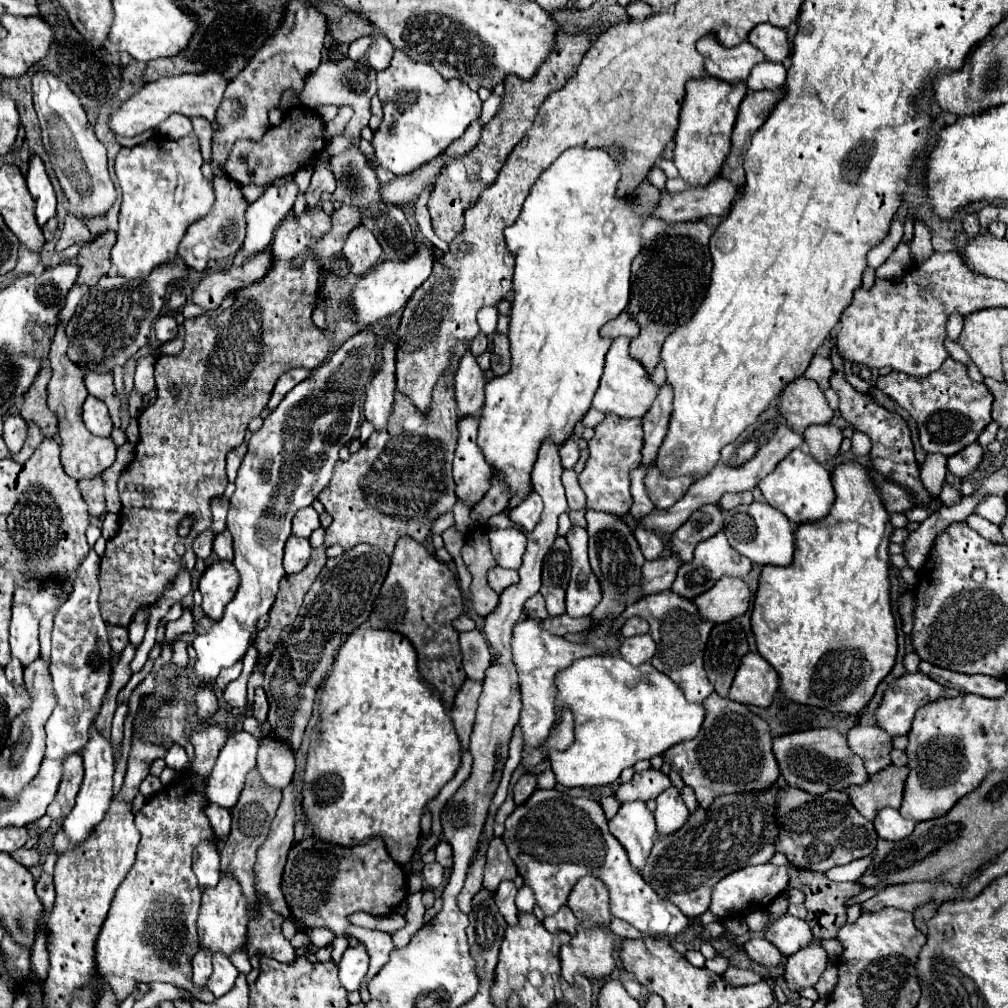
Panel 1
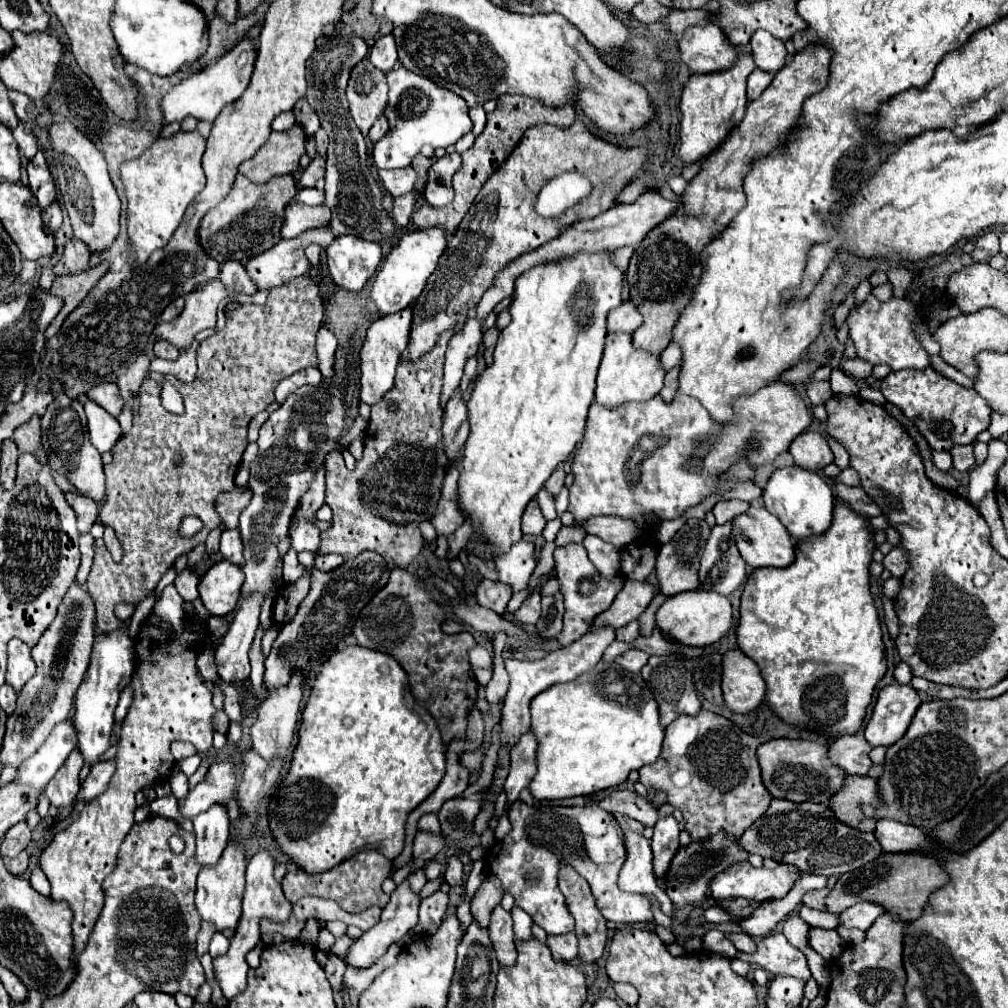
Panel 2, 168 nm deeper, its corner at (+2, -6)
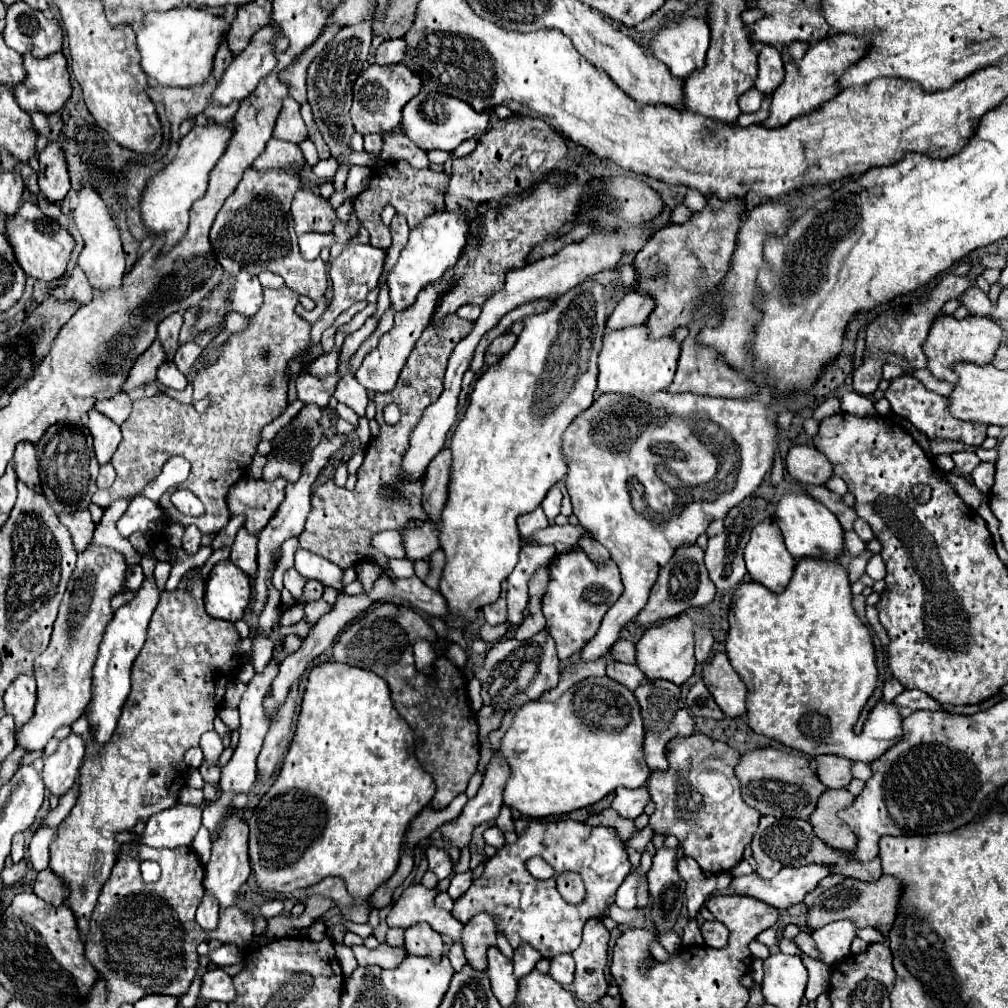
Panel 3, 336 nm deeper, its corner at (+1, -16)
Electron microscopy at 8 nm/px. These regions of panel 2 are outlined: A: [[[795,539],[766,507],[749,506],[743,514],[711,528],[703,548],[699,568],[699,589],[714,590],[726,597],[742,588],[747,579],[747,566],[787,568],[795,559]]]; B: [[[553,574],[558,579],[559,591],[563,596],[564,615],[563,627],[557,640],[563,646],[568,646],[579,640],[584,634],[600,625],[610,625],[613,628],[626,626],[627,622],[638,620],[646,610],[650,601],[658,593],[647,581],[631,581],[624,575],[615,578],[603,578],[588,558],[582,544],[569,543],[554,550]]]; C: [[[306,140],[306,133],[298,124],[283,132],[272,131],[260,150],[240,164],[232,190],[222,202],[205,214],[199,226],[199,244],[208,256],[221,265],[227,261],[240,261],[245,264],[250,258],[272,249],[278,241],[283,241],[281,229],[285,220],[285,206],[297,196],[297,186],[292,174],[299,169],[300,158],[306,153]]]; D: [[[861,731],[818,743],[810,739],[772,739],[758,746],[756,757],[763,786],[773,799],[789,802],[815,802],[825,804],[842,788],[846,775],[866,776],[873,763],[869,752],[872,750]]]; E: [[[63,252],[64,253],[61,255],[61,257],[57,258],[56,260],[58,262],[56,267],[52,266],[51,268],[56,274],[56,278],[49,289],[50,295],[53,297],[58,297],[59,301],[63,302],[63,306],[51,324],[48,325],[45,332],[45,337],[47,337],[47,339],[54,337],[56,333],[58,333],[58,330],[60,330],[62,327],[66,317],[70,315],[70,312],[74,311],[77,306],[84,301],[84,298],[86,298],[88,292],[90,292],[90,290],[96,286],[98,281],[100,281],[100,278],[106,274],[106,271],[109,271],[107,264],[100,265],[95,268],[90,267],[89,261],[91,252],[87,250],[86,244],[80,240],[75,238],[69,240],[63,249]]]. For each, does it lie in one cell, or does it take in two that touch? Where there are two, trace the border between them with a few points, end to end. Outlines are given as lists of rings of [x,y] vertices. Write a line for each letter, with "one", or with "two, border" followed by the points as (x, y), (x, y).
A: two, border (733, 521), (732, 537), (741, 557), (747, 565)
B: two, border (625, 579), (609, 607), (593, 620), (589, 630)
C: two, border (238, 173), (242, 173), (258, 183), (264, 182), (274, 175), (284, 173), (291, 175)
D: two, border (828, 742), (826, 755), (846, 774)
E: two, border (91, 268), (85, 272), (56, 277)

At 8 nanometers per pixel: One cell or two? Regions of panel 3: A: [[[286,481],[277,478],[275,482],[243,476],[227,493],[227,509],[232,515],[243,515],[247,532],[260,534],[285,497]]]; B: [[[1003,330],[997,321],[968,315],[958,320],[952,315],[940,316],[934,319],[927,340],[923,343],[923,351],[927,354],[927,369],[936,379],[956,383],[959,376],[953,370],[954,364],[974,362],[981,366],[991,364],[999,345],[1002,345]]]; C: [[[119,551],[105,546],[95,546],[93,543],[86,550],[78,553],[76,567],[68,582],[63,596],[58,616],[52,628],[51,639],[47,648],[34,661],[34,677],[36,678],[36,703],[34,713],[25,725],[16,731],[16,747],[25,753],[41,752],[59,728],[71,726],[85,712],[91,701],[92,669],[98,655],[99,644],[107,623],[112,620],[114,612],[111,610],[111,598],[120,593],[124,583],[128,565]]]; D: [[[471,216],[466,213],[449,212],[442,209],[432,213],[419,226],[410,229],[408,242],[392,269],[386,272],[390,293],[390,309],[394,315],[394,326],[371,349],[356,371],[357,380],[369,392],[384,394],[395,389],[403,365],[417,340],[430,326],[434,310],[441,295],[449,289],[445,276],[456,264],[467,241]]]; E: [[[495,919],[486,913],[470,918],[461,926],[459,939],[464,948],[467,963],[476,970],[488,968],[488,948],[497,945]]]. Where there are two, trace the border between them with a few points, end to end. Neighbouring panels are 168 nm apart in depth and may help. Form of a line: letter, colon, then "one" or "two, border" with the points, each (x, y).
A: one
B: one
C: one
D: two, border (444, 278), (439, 278), (429, 283), (416, 296), (409, 307), (395, 314)
E: one

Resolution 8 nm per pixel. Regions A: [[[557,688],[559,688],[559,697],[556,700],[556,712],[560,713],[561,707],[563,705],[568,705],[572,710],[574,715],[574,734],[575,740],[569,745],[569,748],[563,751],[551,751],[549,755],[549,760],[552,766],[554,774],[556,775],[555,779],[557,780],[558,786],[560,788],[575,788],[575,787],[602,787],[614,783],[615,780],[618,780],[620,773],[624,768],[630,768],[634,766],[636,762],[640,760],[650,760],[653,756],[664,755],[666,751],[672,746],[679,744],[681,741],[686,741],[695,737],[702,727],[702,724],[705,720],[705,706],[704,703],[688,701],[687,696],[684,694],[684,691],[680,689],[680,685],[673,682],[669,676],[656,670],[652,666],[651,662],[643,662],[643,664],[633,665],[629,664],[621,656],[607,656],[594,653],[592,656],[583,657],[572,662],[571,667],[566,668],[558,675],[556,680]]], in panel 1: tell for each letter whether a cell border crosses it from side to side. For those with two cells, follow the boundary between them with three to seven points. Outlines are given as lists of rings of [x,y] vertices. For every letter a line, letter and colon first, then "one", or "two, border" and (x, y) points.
A: one

